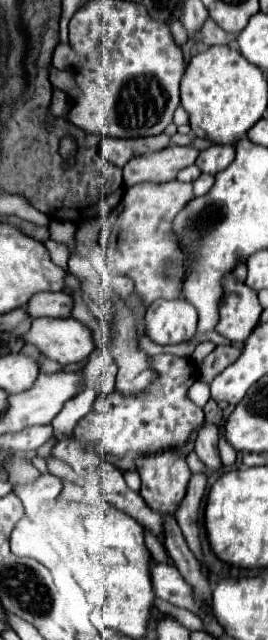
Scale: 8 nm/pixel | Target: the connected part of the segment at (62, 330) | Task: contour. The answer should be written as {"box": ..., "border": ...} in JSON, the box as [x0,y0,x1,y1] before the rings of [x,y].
{"box":[23,318,95,366],"border":[[[35,318],[31,322],[31,328],[23,334],[23,342],[33,344],[43,356],[63,366],[87,360],[89,354],[95,350],[95,340],[93,340],[91,330],[73,318],[65,318],[65,320],[63,318]]]}

